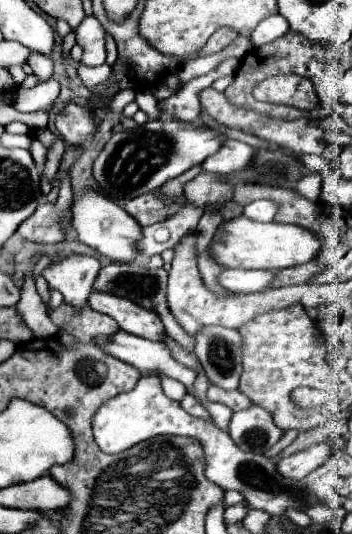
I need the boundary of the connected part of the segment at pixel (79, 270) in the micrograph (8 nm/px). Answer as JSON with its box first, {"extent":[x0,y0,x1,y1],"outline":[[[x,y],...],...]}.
{"extent":[43,256,99,312],"outline":[[[65,256],[59,262],[43,270],[43,276],[49,288],[55,288],[63,294],[65,302],[71,304],[77,312],[87,306],[83,288],[93,288],[95,276],[99,274],[99,262],[91,256]]]}

